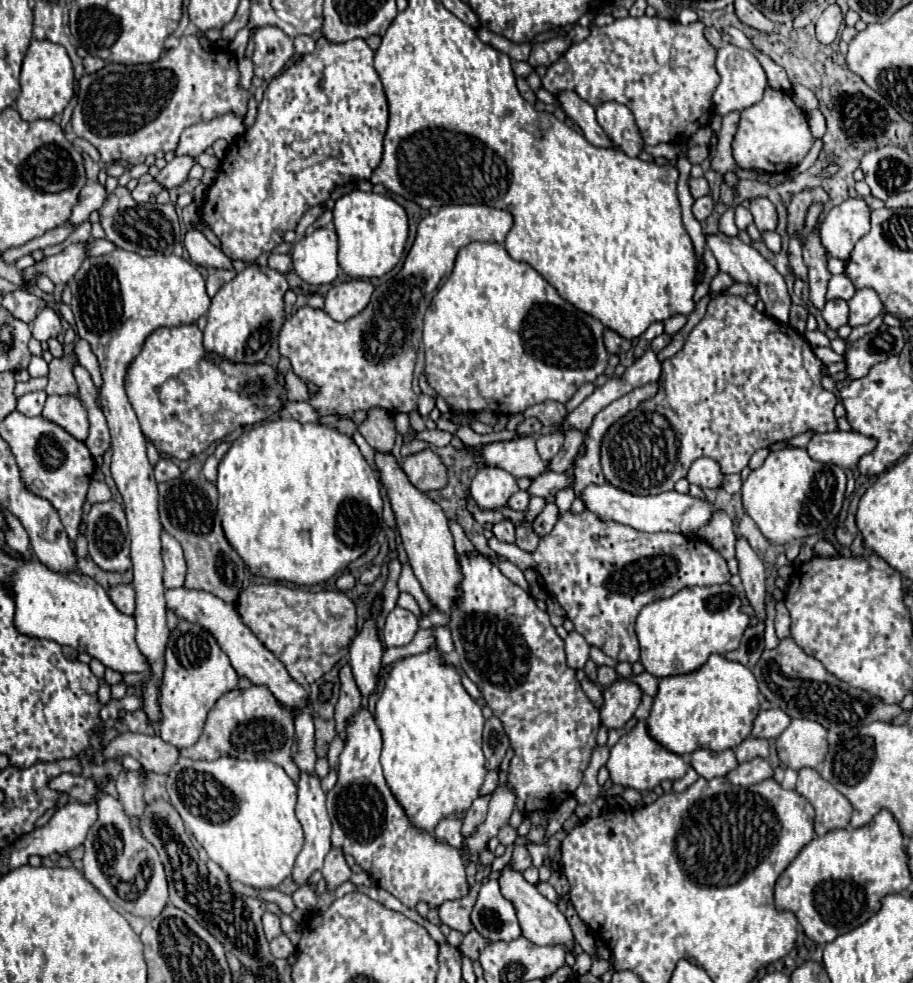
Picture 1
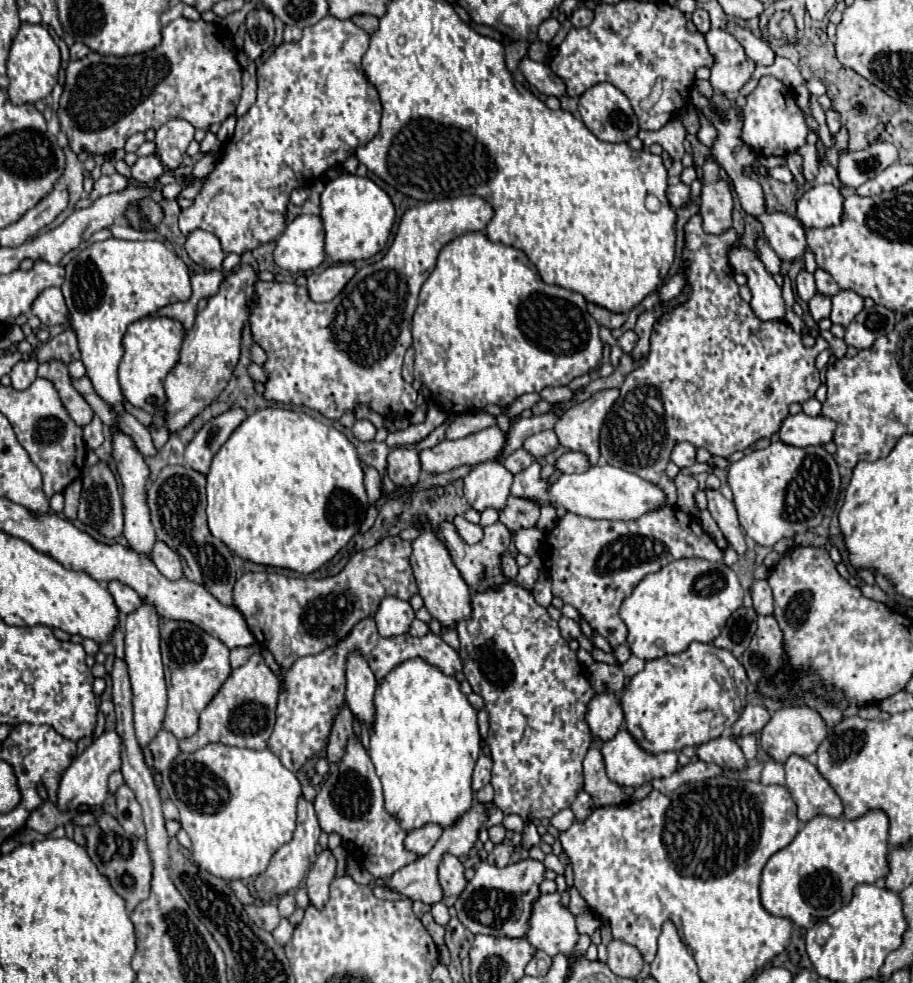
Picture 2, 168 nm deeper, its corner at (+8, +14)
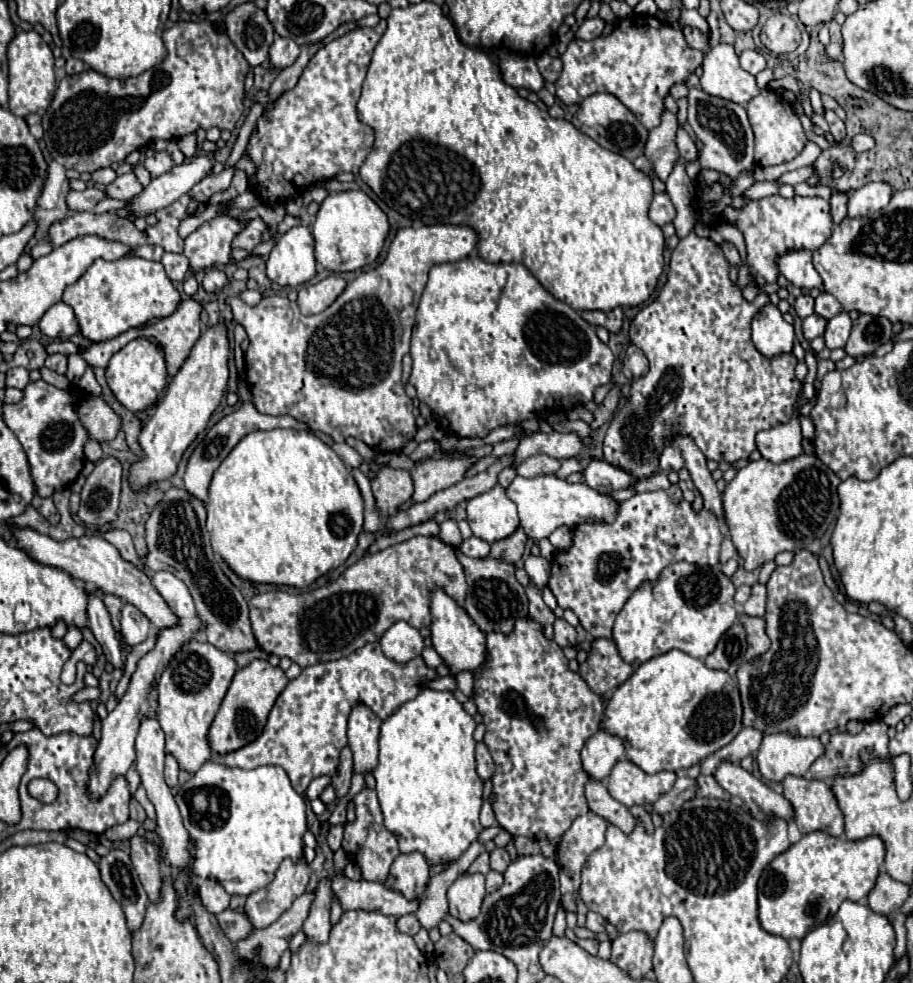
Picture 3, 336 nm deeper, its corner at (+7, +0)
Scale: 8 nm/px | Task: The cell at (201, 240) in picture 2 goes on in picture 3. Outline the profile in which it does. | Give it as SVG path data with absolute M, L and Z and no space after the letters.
M217 268L207 270L207 272L205 272L205 278L203 278L203 282L201 282L201 286L205 288L205 292L209 292L209 294L219 292L219 290L225 288L227 284L229 284L227 274L225 274L223 270L217 270Z

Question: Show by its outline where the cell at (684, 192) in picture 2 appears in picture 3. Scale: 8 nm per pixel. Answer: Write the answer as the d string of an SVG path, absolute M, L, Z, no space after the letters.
M665 192L655 194L649 208L649 220L655 222L657 226L663 226L667 222L673 222L673 218L675 218L675 208L671 198Z

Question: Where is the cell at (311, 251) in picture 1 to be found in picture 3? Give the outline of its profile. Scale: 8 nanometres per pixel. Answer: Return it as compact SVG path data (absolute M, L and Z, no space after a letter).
M295 226L275 242L267 258L267 278L279 286L297 288L315 276L315 266L311 230Z

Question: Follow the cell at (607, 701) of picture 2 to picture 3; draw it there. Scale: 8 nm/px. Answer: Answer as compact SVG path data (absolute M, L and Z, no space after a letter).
M599 730L593 734L585 748L581 750L581 764L583 770L591 780L603 782L609 778L611 768L625 758L625 748L623 742L617 740L617 736L607 734L605 730Z

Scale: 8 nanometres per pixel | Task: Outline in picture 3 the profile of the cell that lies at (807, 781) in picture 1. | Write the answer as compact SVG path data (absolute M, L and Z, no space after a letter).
M787 776L783 796L793 804L795 824L803 834L821 830L831 836L843 836L843 812L825 782Z

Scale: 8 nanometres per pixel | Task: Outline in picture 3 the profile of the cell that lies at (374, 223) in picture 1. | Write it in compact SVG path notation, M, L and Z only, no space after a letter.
M347 190L329 194L321 202L311 234L315 238L315 258L319 264L329 272L353 272L379 256L389 234L389 222L383 210L363 190Z

